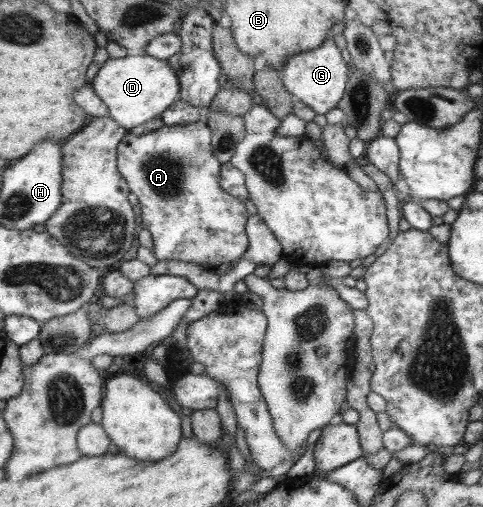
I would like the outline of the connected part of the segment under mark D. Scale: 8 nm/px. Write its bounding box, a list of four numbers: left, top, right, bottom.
[92,53,179,129]

